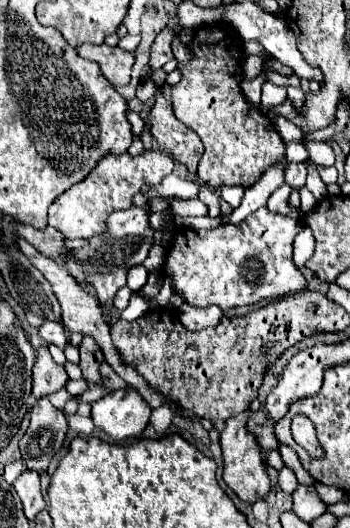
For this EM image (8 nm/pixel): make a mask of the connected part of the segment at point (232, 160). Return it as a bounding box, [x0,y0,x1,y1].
[172,22,284,188]

